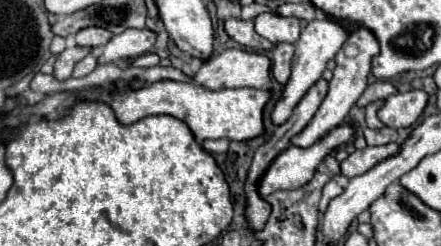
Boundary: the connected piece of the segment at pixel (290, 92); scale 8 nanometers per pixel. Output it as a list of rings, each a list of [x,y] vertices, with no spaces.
[[[330,18],[314,19],[314,21],[310,21],[310,23],[302,29],[300,39],[294,43],[294,45],[296,45],[296,53],[294,53],[294,59],[292,59],[292,77],[290,77],[290,81],[288,81],[286,87],[284,87],[284,99],[276,103],[274,113],[272,113],[272,121],[274,121],[276,125],[284,123],[284,121],[290,117],[292,109],[296,107],[296,103],[298,103],[298,101],[304,97],[304,93],[322,77],[322,73],[324,73],[328,61],[334,59],[334,55],[340,51],[340,47],[346,43],[346,39],[348,39],[346,29],[344,29],[340,23]]]

